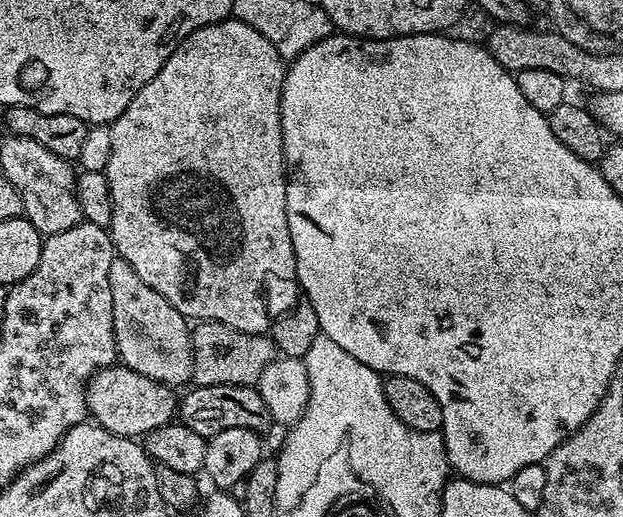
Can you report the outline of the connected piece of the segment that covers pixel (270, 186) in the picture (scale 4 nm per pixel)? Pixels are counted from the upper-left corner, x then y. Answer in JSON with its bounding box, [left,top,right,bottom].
[102,16,297,334]

